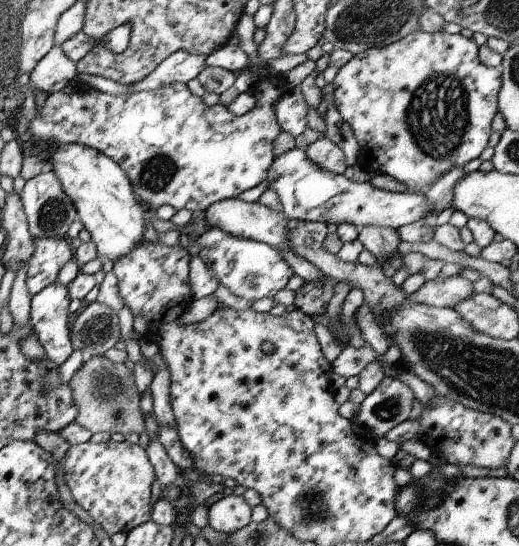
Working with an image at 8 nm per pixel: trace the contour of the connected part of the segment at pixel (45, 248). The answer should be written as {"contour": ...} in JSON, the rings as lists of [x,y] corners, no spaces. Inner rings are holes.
{"contour":[[[35,238],[34,243],[36,251],[26,265],[25,278],[32,296],[57,282],[57,274],[73,259],[68,238]]]}

